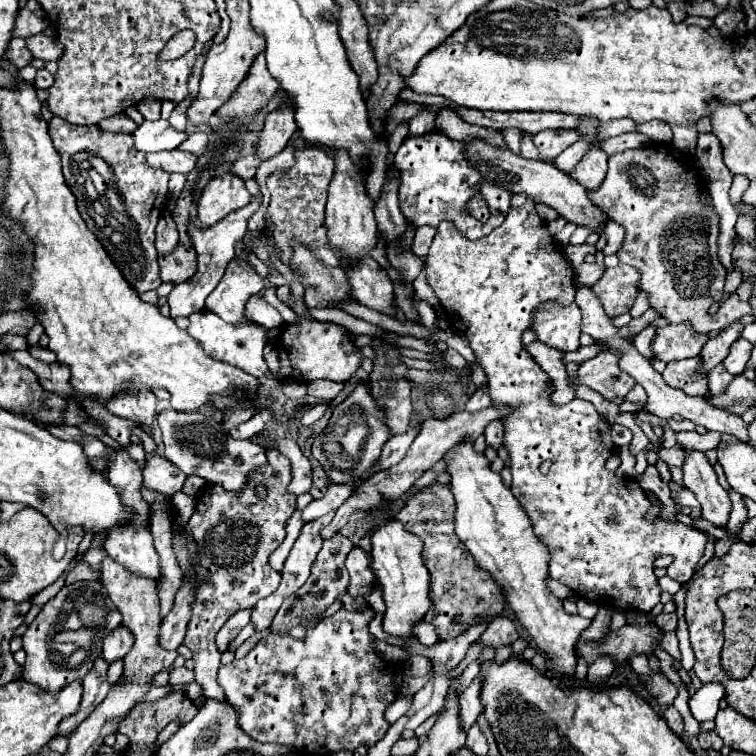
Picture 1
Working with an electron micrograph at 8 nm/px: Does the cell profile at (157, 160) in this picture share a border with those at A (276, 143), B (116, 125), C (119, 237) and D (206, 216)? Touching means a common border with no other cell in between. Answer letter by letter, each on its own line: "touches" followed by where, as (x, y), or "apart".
A: apart
B: apart
C: touches (155, 167)
D: apart

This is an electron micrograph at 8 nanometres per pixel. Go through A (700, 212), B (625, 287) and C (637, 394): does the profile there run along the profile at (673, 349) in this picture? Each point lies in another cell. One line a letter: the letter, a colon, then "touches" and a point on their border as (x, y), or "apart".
A: touches (690, 326)
B: apart
C: apart

